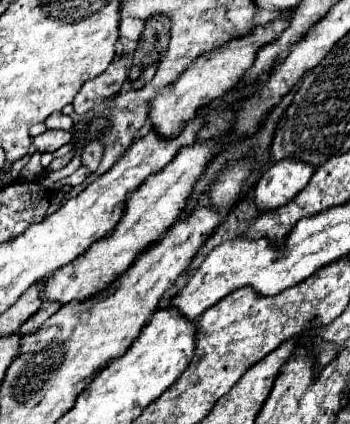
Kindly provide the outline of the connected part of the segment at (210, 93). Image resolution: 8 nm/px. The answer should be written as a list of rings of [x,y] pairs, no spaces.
[[[275,18],[273,22],[269,22],[267,26],[263,28],[255,28],[251,34],[243,36],[243,38],[237,38],[233,42],[229,42],[227,46],[215,50],[215,52],[209,52],[209,54],[203,54],[201,60],[195,60],[177,80],[171,88],[167,88],[165,92],[157,94],[153,100],[151,100],[151,122],[153,126],[157,128],[157,132],[161,136],[177,136],[179,130],[183,128],[181,124],[185,124],[187,120],[191,120],[195,116],[195,112],[209,104],[211,100],[215,98],[221,98],[225,92],[233,90],[233,84],[237,84],[241,80],[241,74],[251,68],[253,64],[253,58],[257,54],[257,48],[261,48],[263,44],[275,40],[281,32],[285,30],[285,20],[281,18]]]

